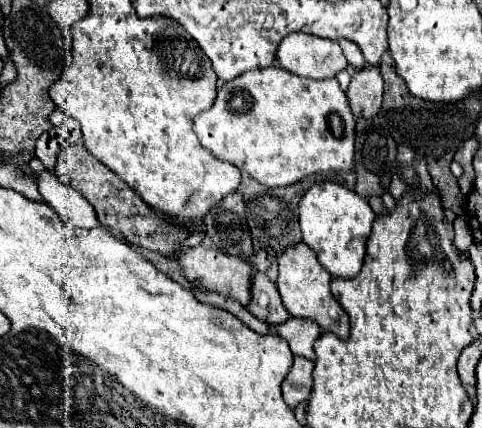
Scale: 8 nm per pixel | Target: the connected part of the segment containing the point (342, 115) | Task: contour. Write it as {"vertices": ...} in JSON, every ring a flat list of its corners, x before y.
{"vertices":[[279,66,249,70,219,88,213,108,201,112,195,118,195,132,201,146,213,152,213,156,231,162,269,188,291,186,293,182,299,182,301,178,311,174,353,170,355,118,349,110,345,92,339,88,339,82,335,78,309,80,295,76]]}

